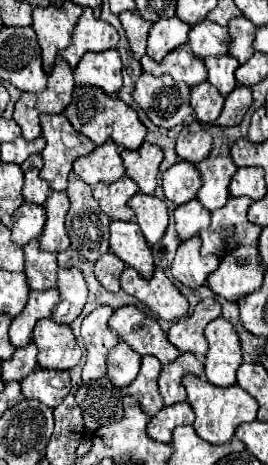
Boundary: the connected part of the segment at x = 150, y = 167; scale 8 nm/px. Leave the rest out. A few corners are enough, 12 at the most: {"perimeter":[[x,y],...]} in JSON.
{"perimeter":[[144,142],[122,150],[126,174],[154,194],[162,150]]}

